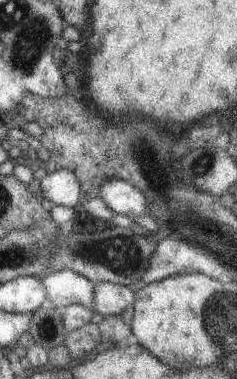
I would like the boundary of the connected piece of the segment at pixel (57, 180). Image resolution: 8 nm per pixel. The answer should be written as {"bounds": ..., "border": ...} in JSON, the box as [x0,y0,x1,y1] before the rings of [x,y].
{"bounds":[39,168,81,208],"border":[[[61,168],[48,173],[40,179],[39,185],[42,198],[51,200],[56,205],[73,208],[81,201],[81,182],[68,169]]]}

